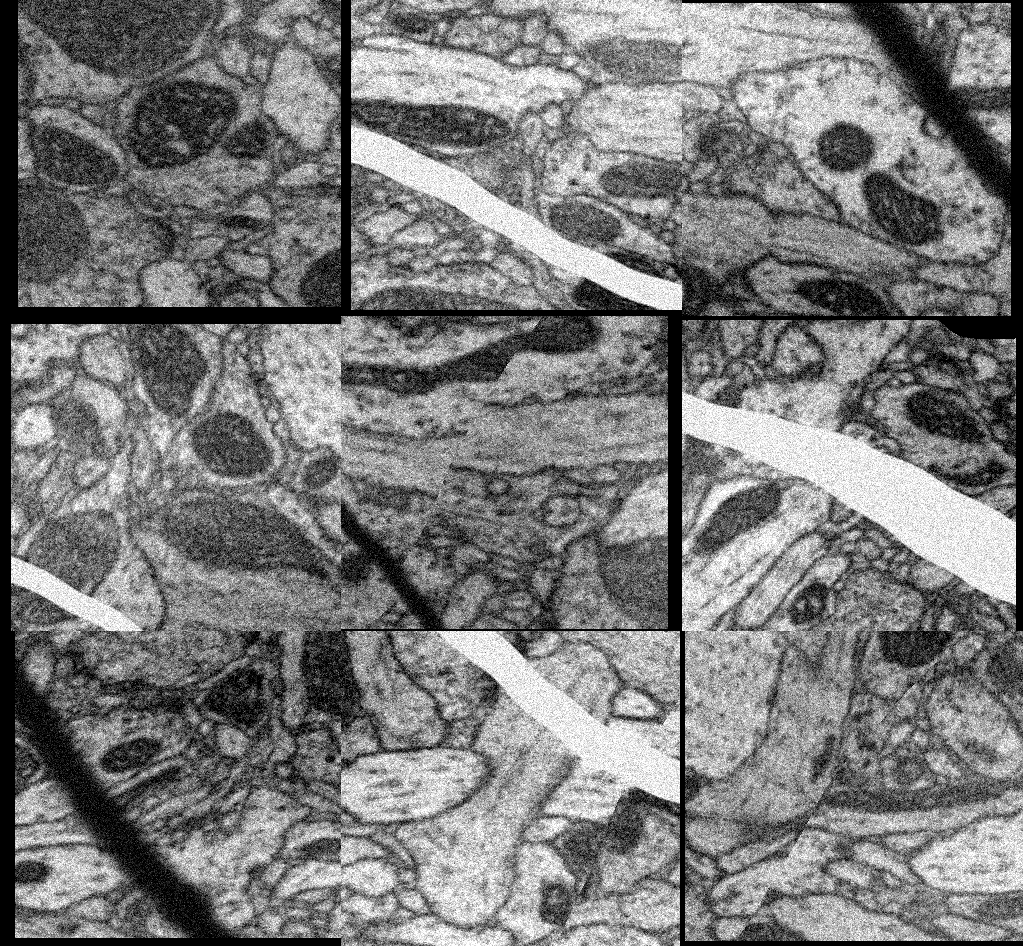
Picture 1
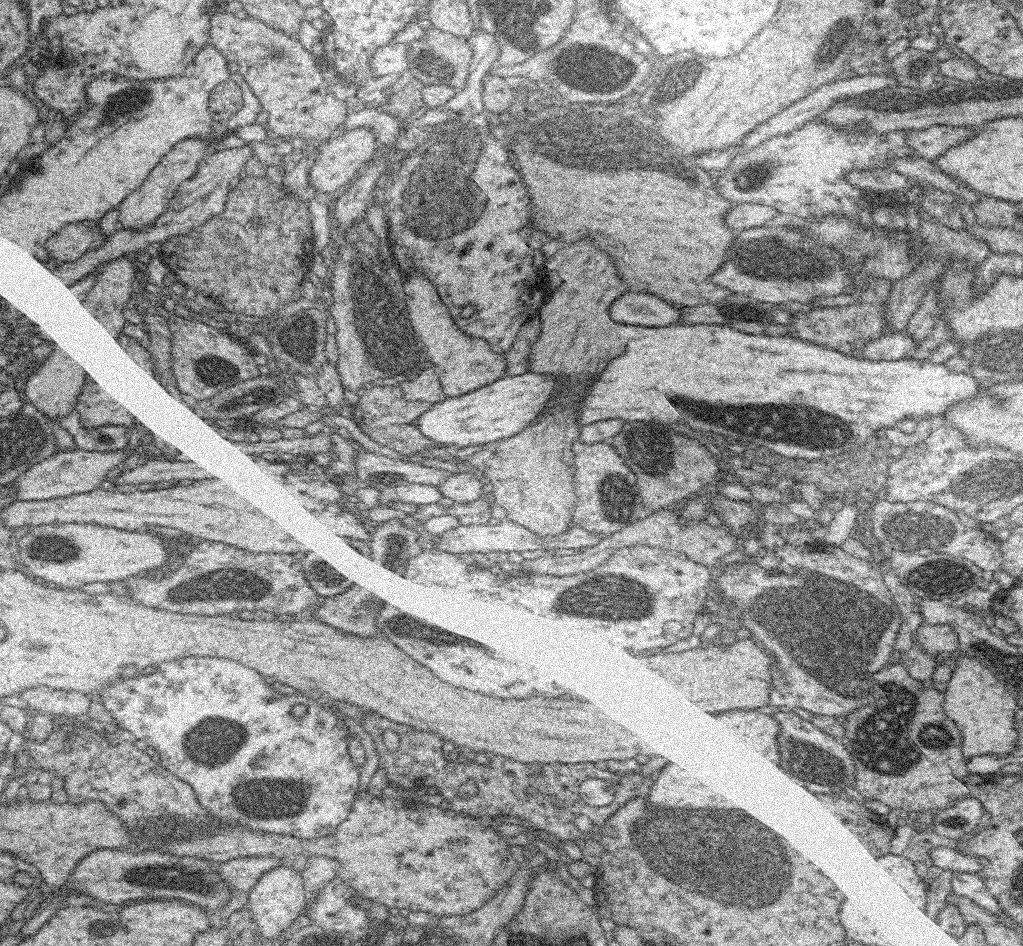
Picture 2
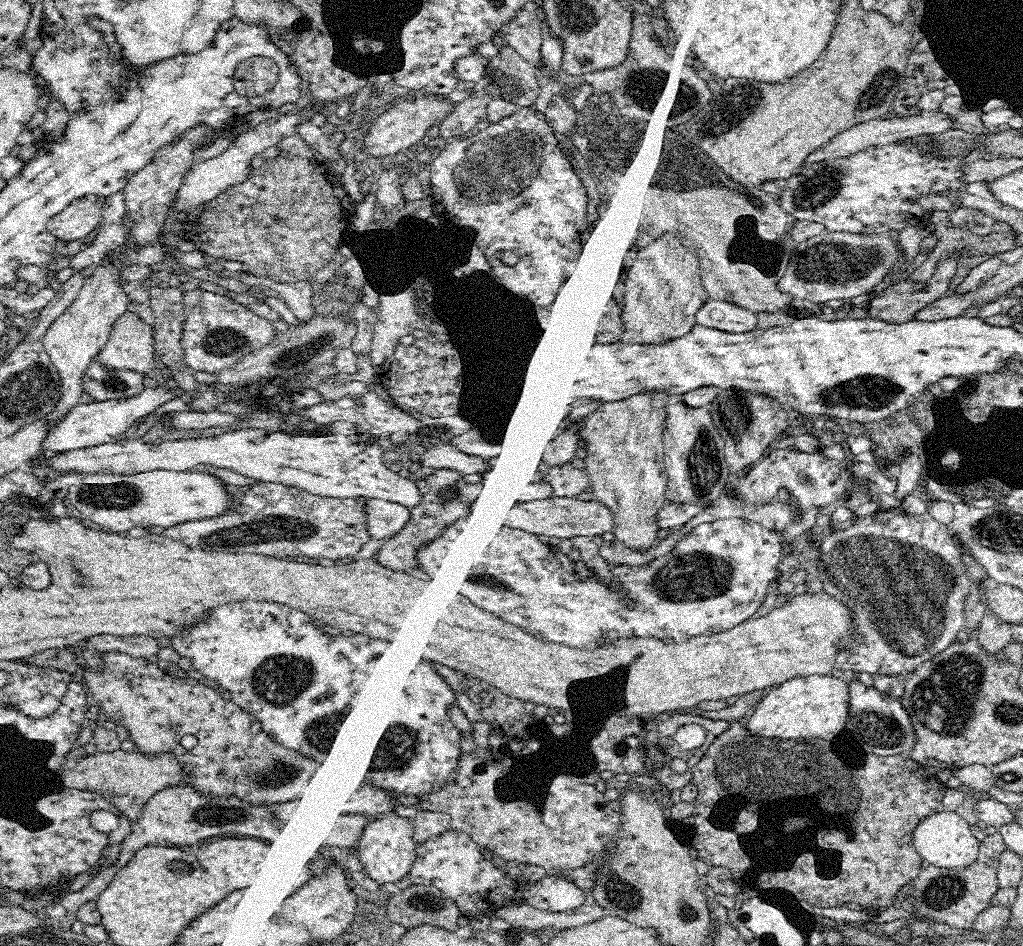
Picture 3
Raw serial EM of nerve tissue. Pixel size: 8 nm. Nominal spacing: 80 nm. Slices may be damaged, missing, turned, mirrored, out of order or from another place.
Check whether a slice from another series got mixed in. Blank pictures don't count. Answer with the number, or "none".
none

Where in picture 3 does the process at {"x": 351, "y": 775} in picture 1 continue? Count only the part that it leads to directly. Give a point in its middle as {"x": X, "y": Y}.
{"x": 860, "y": 368}

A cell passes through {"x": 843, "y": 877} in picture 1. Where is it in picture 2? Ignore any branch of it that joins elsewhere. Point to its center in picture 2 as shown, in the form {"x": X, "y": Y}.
{"x": 875, "y": 181}

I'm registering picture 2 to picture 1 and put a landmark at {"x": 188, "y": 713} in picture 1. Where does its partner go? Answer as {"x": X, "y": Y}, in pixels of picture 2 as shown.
{"x": 259, "y": 344}

